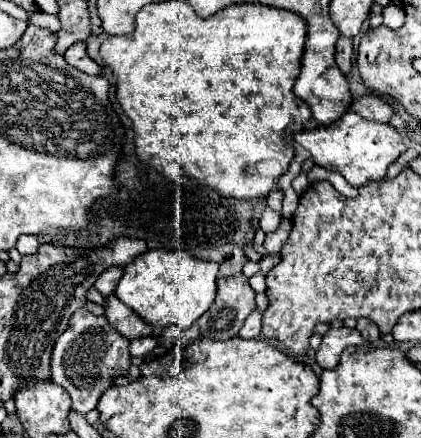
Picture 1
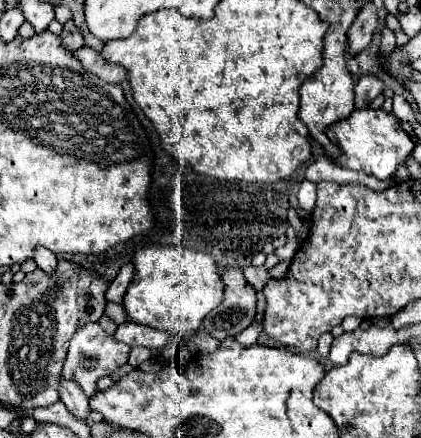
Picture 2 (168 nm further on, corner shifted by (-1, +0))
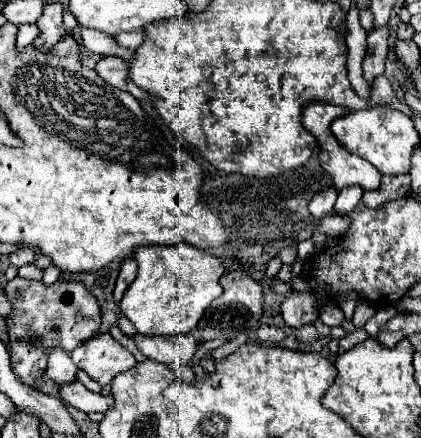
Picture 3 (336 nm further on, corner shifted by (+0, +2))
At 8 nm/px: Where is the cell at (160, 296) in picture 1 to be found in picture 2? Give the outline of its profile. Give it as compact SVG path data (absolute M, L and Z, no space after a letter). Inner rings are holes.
M149 246L133 256L135 278L125 292L123 308L133 322L185 334L197 330L203 318L223 302L223 282L217 274L217 264L207 252L195 252L179 246Z

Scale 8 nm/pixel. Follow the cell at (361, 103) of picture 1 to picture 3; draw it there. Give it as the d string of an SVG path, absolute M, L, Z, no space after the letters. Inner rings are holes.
M384 24L382 28L376 28L368 34L368 48L364 58L364 78L370 84L376 76L384 74L384 62L388 56L388 38L390 38L390 26Z

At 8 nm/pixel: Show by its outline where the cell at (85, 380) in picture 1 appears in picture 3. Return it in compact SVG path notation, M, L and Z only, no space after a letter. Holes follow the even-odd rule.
M110 334L90 338L72 352L72 360L78 368L86 370L90 378L106 386L116 374L134 368L138 362L130 350L120 346Z

